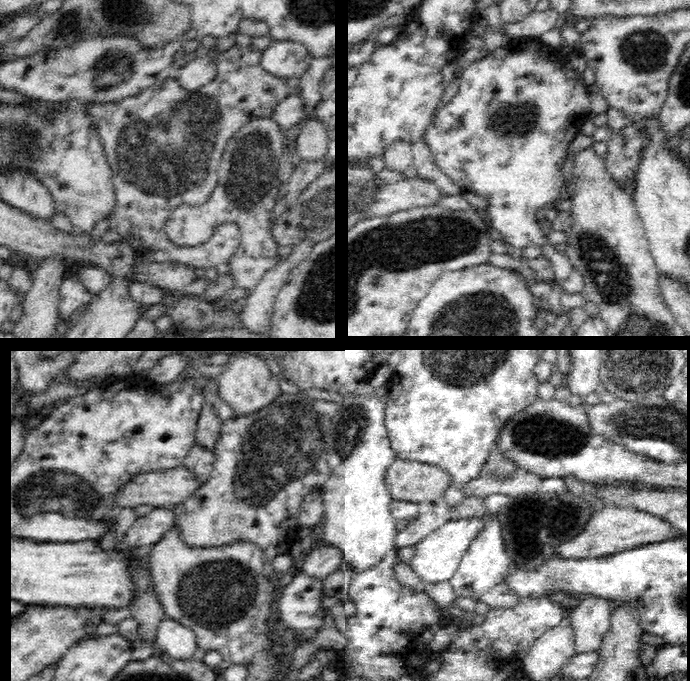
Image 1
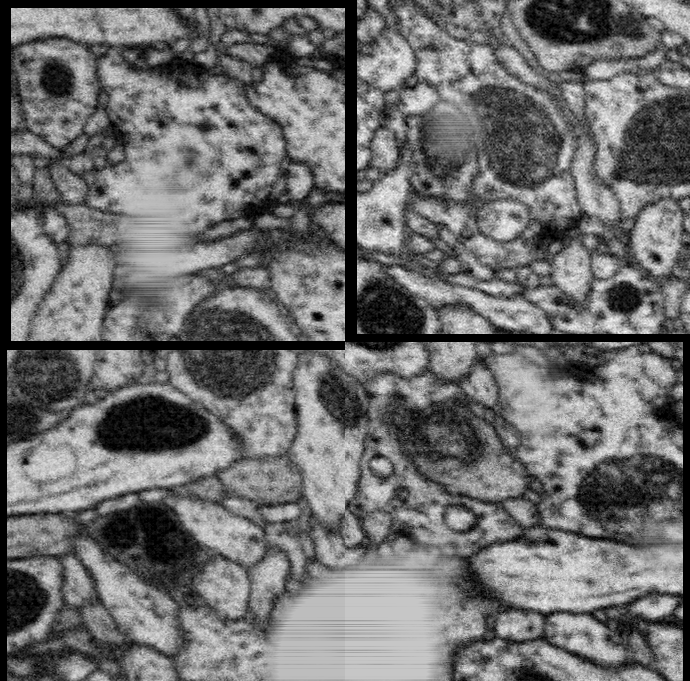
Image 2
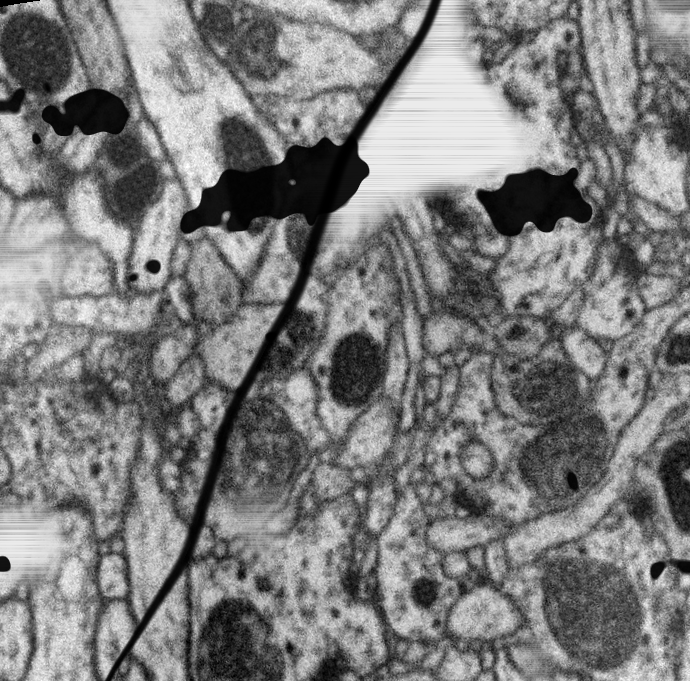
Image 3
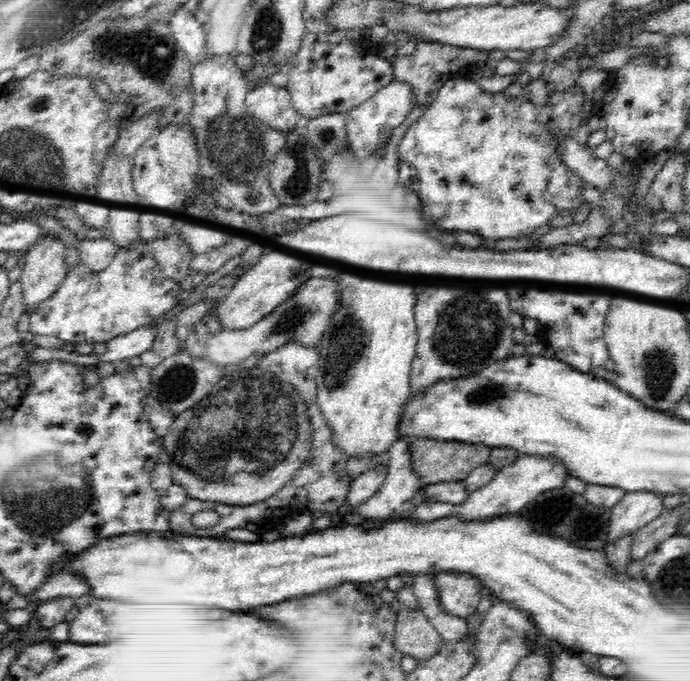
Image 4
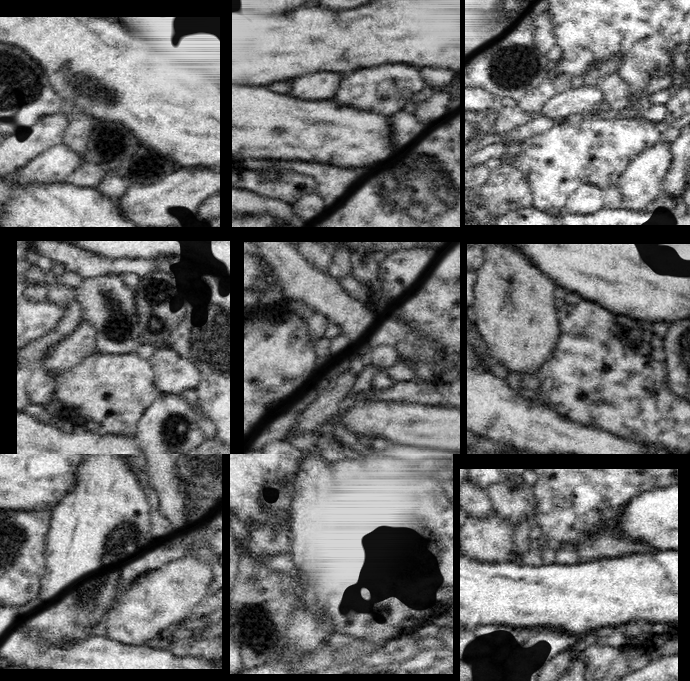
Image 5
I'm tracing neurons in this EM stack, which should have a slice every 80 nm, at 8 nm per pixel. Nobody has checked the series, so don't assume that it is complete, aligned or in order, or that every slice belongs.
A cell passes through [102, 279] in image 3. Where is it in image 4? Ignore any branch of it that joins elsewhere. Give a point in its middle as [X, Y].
[458, 596]

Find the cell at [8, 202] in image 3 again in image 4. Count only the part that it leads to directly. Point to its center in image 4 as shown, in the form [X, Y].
[533, 670]

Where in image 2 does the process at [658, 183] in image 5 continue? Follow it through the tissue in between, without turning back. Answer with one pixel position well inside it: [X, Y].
[656, 240]

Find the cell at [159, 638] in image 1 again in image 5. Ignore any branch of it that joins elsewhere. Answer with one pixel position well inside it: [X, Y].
[318, 85]

